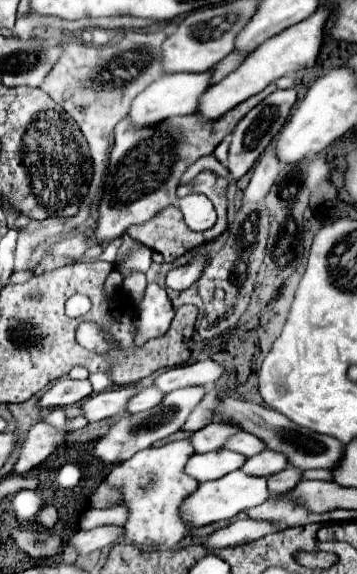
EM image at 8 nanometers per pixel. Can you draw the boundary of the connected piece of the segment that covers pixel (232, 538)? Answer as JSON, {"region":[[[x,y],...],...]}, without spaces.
{"region":[[[243,519],[243,521],[235,521],[219,531],[215,531],[213,535],[207,537],[207,541],[203,543],[207,547],[207,551],[215,551],[215,549],[223,549],[223,547],[235,547],[235,545],[243,545],[255,539],[265,537],[267,533],[277,531],[279,527],[275,527],[275,523],[263,523],[263,521],[255,521],[255,519]]]}

